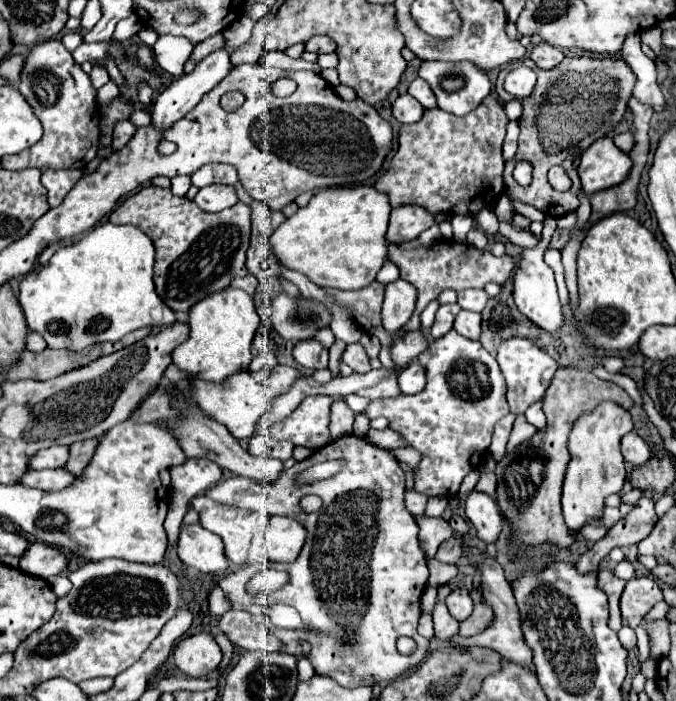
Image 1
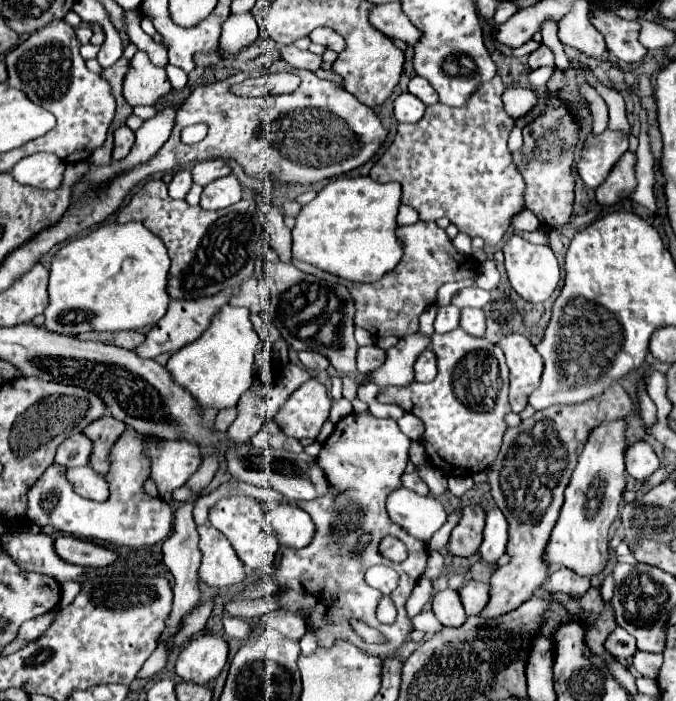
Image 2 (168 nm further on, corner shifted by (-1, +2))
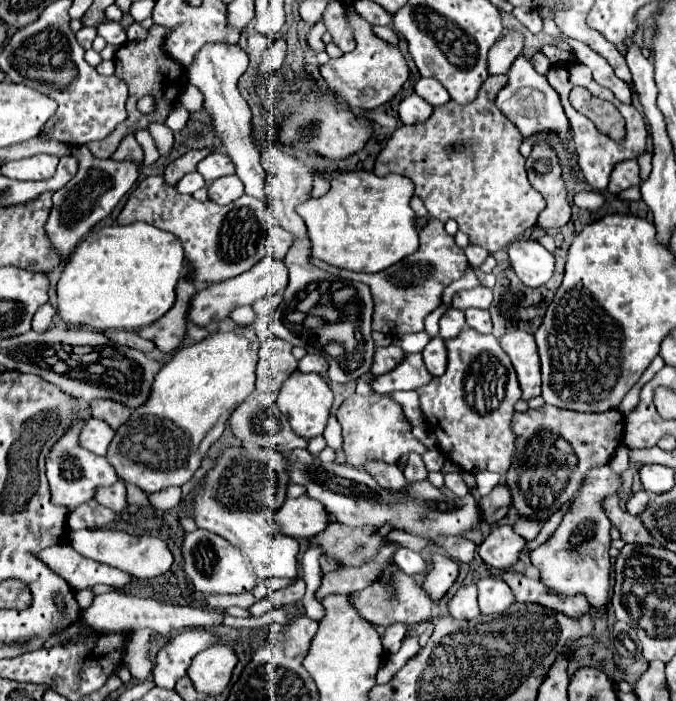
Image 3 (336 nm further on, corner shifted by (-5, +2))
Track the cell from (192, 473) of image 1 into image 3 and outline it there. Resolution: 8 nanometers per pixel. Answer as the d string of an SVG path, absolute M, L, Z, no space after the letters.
M244 324L236 326L232 332L216 330L200 342L180 348L174 354L174 358L168 364L164 364L164 368L154 378L150 400L138 412L132 412L130 420L114 434L106 458L114 466L116 474L124 482L136 484L146 494L158 492L168 486L186 484L200 468L200 462L206 456L208 448L222 436L224 424L228 422L234 408L238 408L238 404L242 404L246 396L254 390L258 348L260 342L254 330Z

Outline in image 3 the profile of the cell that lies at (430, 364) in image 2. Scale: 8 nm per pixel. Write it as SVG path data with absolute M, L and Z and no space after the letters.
M440 336L432 338L422 352L424 364L432 376L442 376L446 370L446 346Z

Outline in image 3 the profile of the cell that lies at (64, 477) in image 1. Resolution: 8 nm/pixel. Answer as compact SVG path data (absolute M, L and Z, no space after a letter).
M118 480L112 486L98 486L94 500L114 512L124 512L126 510L126 488L124 482Z

